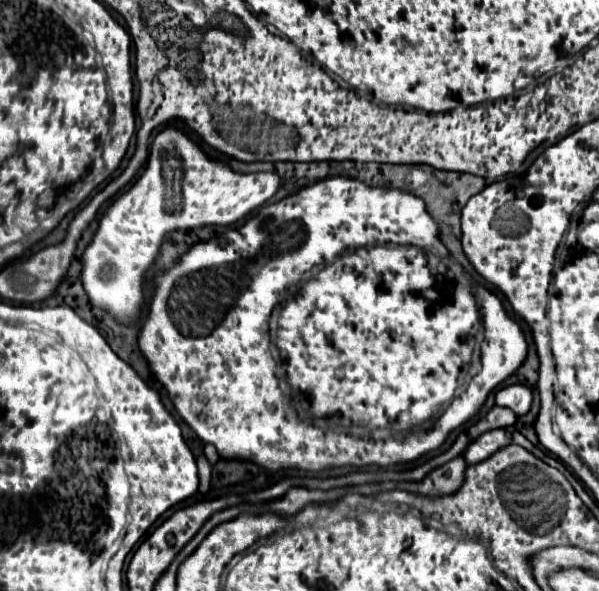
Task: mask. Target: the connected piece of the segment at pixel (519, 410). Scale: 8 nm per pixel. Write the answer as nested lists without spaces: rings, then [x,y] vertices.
[[[514,384],[514,386],[502,388],[496,394],[496,404],[512,410],[516,416],[524,416],[524,414],[528,414],[528,410],[532,406],[532,392],[528,386]]]

